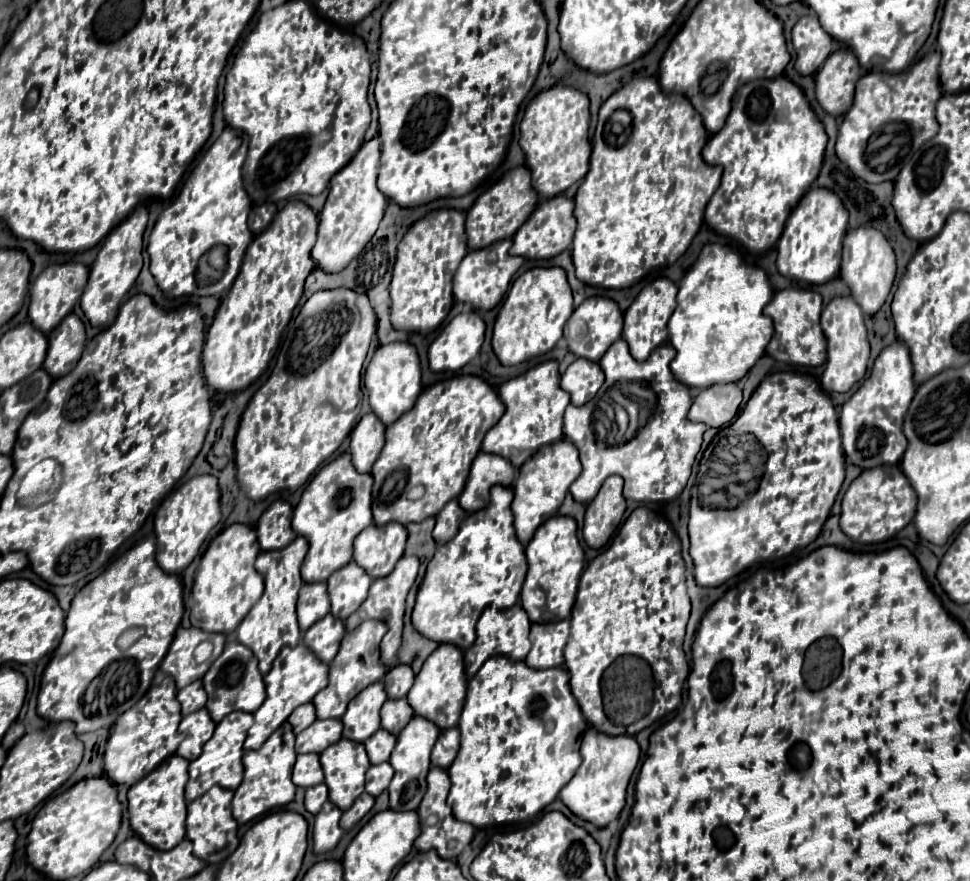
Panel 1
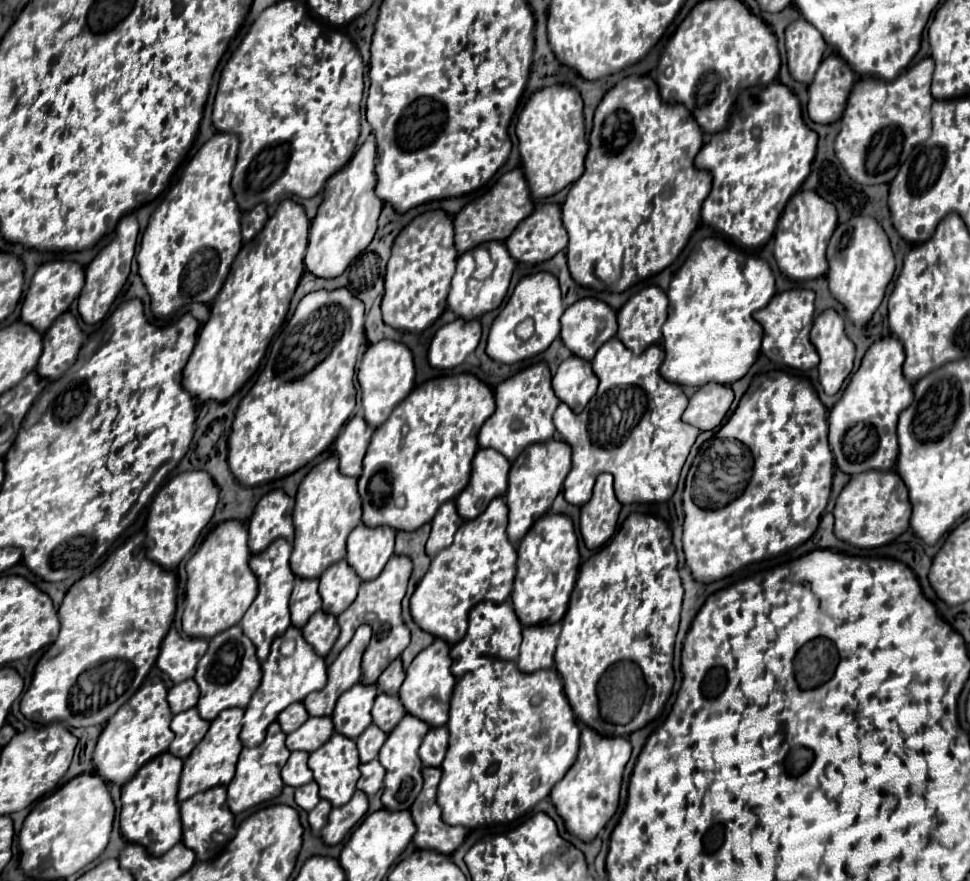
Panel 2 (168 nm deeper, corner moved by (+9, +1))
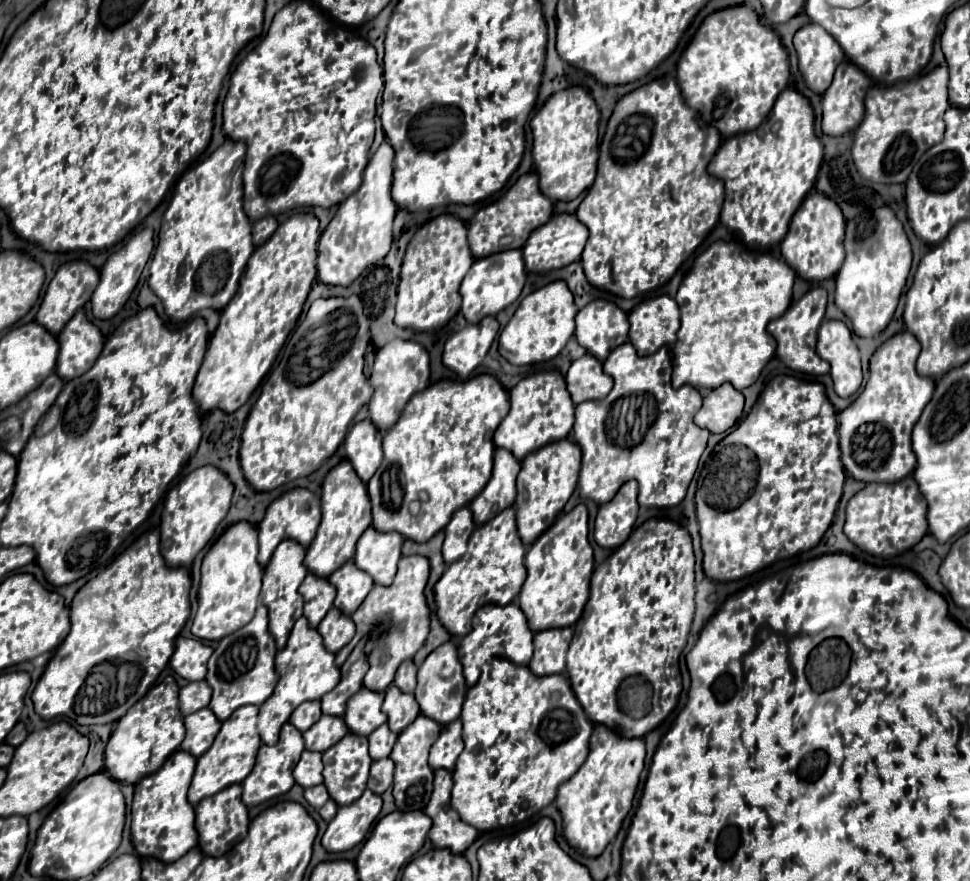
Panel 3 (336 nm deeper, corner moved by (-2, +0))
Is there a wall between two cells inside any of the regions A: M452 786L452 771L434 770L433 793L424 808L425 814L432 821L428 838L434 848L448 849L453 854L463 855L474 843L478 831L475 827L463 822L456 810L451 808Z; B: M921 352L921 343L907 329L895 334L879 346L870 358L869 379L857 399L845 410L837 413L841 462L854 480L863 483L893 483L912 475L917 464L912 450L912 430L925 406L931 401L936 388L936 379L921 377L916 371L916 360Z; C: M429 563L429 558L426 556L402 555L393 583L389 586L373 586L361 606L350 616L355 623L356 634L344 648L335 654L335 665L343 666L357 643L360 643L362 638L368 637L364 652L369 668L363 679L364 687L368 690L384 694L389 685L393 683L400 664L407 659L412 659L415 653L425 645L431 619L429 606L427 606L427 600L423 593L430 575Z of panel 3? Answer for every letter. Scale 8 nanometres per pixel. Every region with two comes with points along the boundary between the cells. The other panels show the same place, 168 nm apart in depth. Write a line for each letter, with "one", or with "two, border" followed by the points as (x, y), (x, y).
A: one
B: one
C: one

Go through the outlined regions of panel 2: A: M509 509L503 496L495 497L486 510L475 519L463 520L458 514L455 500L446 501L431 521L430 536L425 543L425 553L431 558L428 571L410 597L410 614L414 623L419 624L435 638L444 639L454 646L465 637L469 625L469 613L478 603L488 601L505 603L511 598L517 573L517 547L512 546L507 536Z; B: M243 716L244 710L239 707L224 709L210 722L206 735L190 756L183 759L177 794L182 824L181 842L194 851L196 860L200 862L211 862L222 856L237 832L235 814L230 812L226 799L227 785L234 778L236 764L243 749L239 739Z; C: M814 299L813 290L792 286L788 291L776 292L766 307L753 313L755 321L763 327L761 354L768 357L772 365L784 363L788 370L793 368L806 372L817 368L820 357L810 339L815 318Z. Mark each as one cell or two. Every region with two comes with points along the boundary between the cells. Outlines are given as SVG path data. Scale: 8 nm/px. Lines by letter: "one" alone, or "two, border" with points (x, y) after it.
A: two, border (463, 520), (453, 534), (452, 542), (431, 558)
B: two, border (226, 786), (219, 784), (205, 790), (199, 790), (179, 802)
C: one

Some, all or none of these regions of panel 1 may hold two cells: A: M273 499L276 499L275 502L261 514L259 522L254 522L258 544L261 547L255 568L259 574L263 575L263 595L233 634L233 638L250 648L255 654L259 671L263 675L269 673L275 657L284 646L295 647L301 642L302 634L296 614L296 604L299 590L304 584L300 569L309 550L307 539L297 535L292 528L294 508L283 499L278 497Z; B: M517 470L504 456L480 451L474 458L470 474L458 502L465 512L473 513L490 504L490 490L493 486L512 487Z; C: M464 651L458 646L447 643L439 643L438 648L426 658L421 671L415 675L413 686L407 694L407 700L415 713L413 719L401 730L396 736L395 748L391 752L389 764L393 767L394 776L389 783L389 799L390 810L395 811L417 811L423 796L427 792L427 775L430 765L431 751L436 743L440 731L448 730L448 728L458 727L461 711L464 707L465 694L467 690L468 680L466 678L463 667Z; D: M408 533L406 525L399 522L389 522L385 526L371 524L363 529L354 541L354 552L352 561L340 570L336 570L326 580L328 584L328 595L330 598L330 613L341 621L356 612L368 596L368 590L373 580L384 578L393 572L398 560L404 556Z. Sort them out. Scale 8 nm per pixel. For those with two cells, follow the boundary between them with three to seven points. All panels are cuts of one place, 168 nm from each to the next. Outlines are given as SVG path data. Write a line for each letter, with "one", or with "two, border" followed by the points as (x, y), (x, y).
A: two, border (298, 535), (284, 547), (261, 551)
B: one
C: two, border (415, 715), (429, 719), (440, 730)
D: two, border (352, 561), (357, 563), (373, 579)

